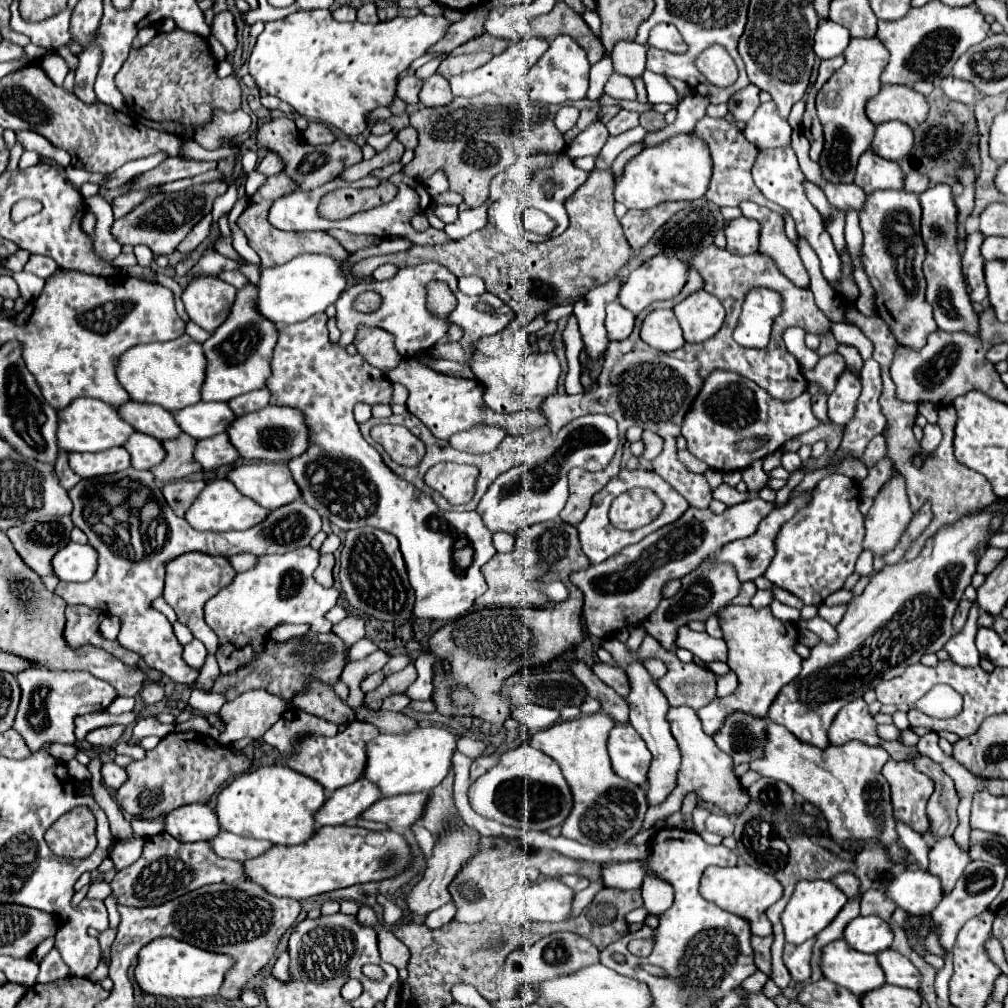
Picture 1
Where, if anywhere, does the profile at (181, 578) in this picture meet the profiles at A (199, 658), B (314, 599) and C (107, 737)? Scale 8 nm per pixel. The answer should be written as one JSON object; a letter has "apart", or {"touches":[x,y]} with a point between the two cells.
{"A":{"touches":[202,644]},"B":{"touches":[205,620]},"C":"apart"}

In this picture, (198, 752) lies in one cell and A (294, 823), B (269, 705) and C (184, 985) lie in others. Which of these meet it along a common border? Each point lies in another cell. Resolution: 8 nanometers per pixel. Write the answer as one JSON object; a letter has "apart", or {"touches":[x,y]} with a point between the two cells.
{"A":{"touches":[241,773]},"B":{"touches":[223,744]},"C":"apart"}

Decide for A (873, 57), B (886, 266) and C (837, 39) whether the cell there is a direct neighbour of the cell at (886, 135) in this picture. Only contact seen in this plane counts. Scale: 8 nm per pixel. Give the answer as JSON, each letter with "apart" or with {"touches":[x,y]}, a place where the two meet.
{"A":{"touches":[872,136]},"B":"apart","C":"apart"}

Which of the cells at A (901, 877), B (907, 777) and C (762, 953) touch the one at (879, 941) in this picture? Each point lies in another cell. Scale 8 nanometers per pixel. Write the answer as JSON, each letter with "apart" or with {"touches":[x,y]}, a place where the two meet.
{"A":"apart","B":"apart","C":"apart"}

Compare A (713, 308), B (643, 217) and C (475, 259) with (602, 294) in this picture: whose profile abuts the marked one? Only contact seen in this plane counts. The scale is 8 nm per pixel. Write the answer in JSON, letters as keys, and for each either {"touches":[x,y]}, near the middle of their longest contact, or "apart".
{"A":"apart","B":"apart","C":{"touches":[593,288]}}

